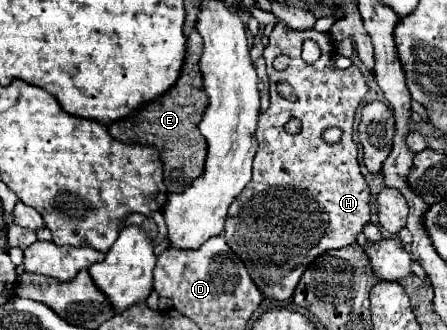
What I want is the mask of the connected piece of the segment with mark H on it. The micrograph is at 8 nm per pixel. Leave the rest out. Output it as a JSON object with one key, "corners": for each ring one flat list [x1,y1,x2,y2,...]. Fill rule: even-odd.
{"corners":[[279,22,271,36,269,36,269,46,263,52,263,58,267,62,267,74,271,82,271,104,267,112,261,112,259,116,259,126,257,126,257,140,259,140,259,150,253,160,253,178,251,184,241,192,239,198,229,208,227,224,225,224,225,240,231,246,231,250,247,264,247,270,251,272,251,278,263,292,263,296,273,298,273,300,289,300,293,296,295,284,299,282,299,276,305,272,305,268,323,252,333,250,333,248,343,248,355,242,357,234,361,228,369,222,371,218,371,192,369,186,361,174,359,168,359,152,357,144,351,138,353,132,353,122,355,122,355,110,361,104,361,100,367,94,367,84,365,76,357,66,351,66,347,70,337,70,333,66,333,46,329,42,327,34,321,34,317,30,291,30,287,24],[303,40,315,40,321,48,321,58,313,64,307,64,301,58,301,46],[279,54,291,56,291,64,287,70,279,72,273,68,273,60],[287,80,297,96,295,102,289,102,281,98,275,90,275,82],[289,118,299,118,303,122,303,128,299,134,287,134,283,130,283,124],[331,126,337,126,343,130,343,136,339,142,329,144,323,140,323,132]]}

